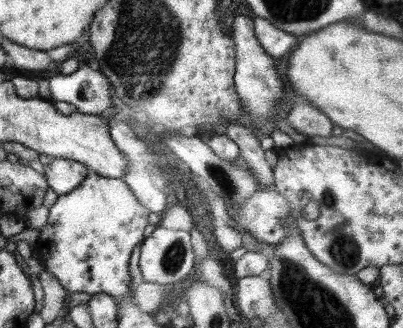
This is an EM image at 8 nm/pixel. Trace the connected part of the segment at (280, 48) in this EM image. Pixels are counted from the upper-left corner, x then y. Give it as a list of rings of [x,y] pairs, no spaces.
[[[258,16],[255,17],[254,25],[257,41],[273,59],[285,56],[285,53],[291,53],[301,38],[275,28],[269,21]]]

